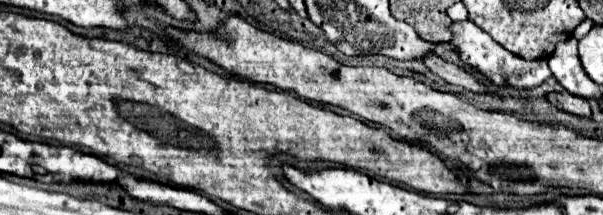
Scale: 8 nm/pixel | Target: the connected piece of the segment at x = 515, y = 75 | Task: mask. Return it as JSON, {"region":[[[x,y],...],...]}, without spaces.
{"region":[[[470,20],[468,22],[454,22],[452,32],[454,32],[452,44],[458,48],[462,60],[466,64],[470,64],[472,68],[478,68],[480,74],[486,78],[486,82],[510,84],[516,88],[534,88],[552,76],[546,60],[532,60],[530,62],[530,60],[524,60],[524,58],[508,52],[504,46],[496,44],[496,40],[492,40],[486,32],[476,28]]]}

